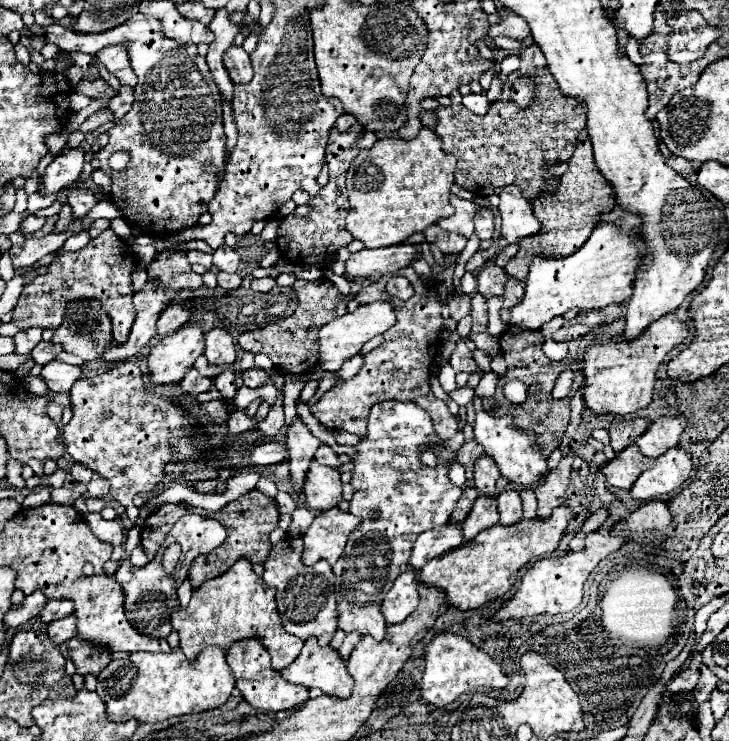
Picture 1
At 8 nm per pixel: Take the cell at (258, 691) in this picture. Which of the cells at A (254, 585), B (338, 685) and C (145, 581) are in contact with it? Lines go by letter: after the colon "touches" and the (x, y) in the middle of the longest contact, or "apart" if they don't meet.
A: touches (263, 645)
B: touches (291, 681)
C: apart

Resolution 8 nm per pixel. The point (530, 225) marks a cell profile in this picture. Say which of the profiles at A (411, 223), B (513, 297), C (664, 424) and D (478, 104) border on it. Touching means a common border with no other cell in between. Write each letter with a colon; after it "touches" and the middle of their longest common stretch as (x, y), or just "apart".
A: apart
B: apart
C: apart
D: apart

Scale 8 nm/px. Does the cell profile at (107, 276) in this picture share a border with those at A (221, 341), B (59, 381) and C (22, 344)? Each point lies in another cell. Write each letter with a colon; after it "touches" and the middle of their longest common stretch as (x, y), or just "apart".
A: apart
B: apart
C: touches (31, 327)

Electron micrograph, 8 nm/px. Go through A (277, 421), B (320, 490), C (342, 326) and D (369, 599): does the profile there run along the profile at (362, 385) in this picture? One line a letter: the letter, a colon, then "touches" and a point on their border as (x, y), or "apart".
A: apart
B: apart
C: touches (391, 307)
D: touches (401, 401)

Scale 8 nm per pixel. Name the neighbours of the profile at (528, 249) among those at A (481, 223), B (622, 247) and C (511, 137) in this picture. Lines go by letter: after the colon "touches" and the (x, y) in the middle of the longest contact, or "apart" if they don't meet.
A: apart
B: touches (557, 256)
C: touches (575, 144)

